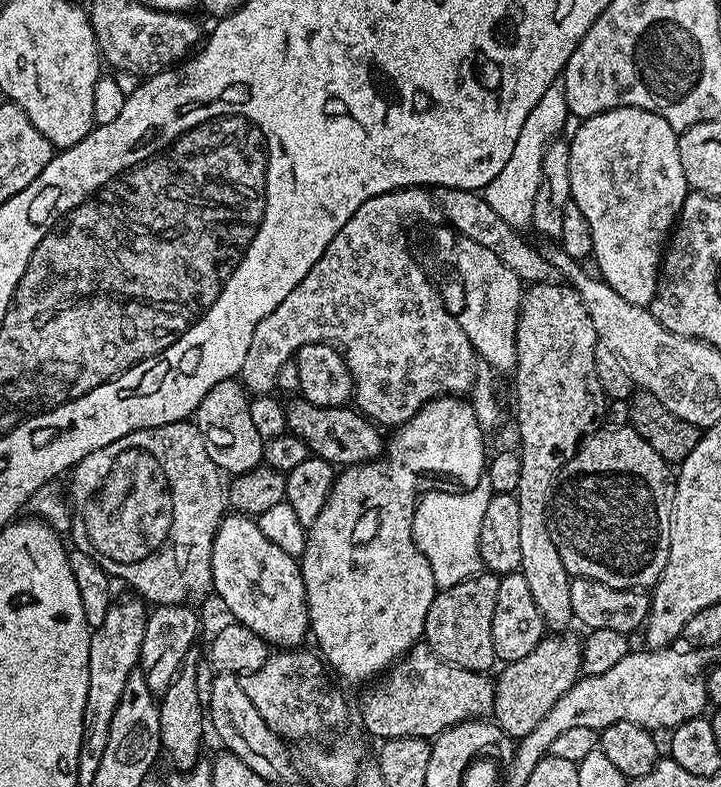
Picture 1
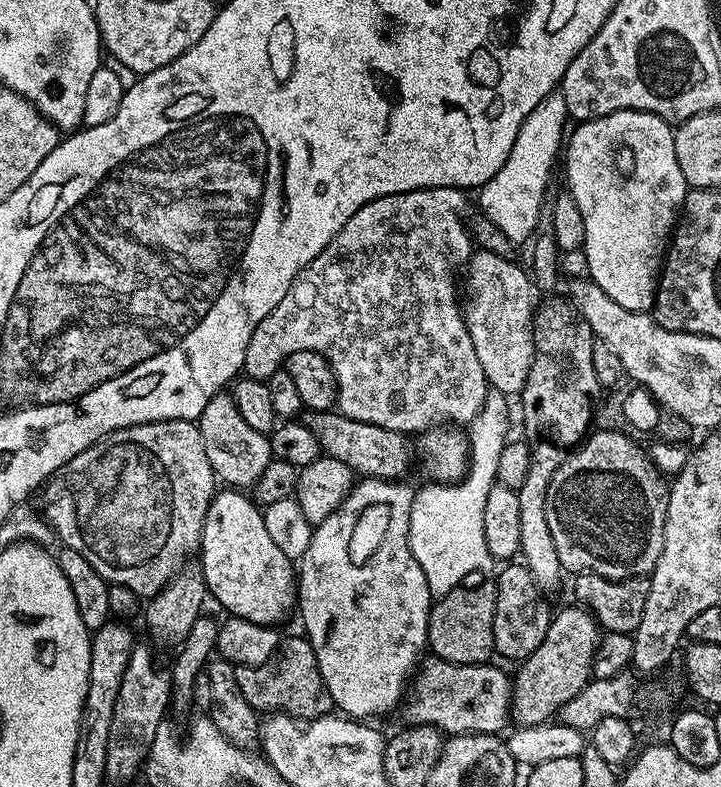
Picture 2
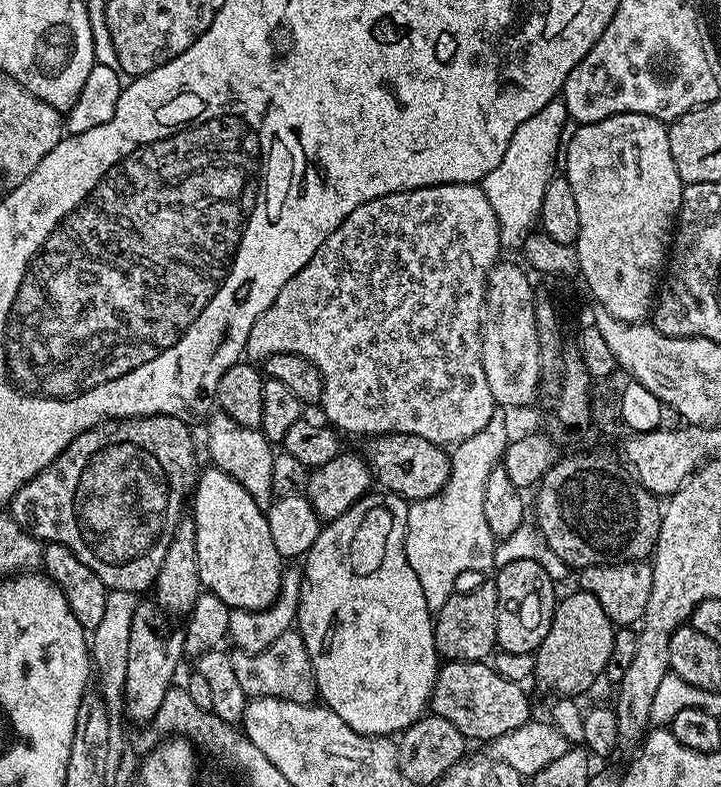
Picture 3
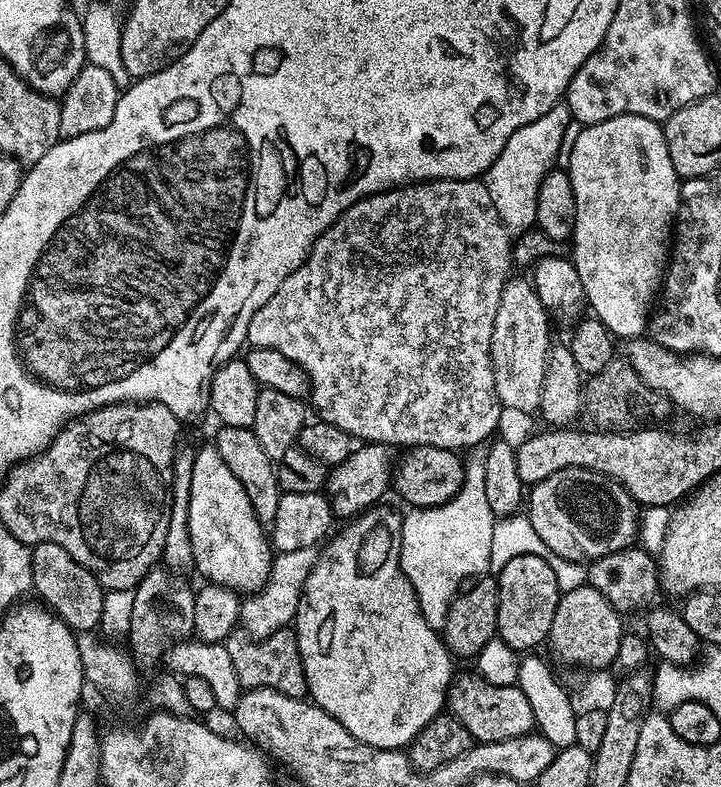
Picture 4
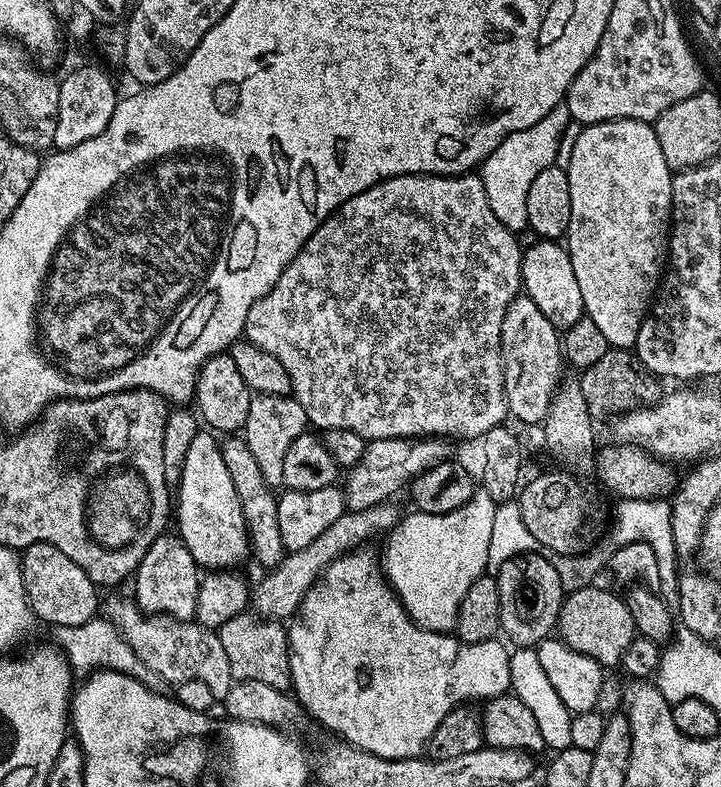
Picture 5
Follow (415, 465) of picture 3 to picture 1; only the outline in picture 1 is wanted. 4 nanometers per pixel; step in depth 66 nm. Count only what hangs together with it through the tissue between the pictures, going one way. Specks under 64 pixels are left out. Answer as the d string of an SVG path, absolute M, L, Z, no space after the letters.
M303 398L286 408L288 414L288 432L306 442L311 455L330 462L333 466L351 466L353 464L371 464L381 459L386 448L386 440L380 437L381 429L367 416L361 416L355 407L323 408L314 406L314 402Z

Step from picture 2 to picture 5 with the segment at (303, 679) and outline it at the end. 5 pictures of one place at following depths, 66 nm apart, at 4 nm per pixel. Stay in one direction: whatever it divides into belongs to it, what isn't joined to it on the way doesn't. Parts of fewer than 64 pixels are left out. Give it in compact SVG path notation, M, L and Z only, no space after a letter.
M245 610L220 629L220 641L226 649L226 659L230 661L233 681L249 680L274 686L288 692L292 688L288 630L279 620L266 620L251 610Z

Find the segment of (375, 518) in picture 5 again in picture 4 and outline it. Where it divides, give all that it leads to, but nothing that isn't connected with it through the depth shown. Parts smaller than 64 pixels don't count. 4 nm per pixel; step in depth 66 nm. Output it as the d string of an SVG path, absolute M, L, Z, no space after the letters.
M316 548L286 550L273 555L268 581L257 592L245 595L240 601L239 627L253 640L270 638L270 634L289 627L295 621L300 605L300 593L306 586L306 578L310 578L310 570L314 570L317 555Z

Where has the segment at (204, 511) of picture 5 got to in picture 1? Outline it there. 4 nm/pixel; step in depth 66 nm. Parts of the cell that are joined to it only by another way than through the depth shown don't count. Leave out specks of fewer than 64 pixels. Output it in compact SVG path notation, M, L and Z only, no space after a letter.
M236 514L231 518L221 520L214 538L212 587L215 595L220 595L221 602L228 607L228 612L232 615L229 617L238 618L239 623L254 630L263 640L267 640L269 645L280 650L303 645L309 635L310 625L301 561L295 556L286 554L286 550L282 550L279 546L274 546L274 542L270 542L270 538L266 538L266 534L258 530L253 517Z

